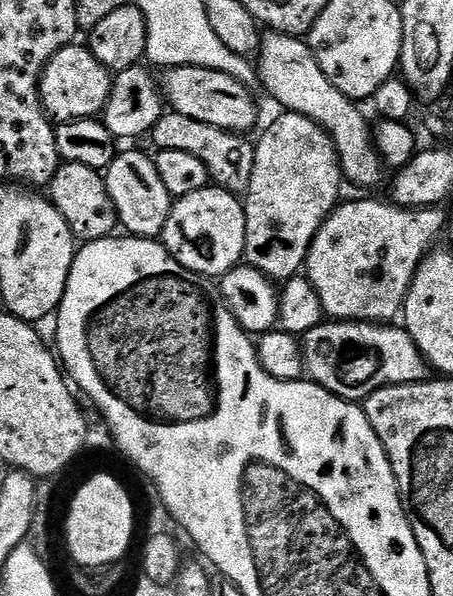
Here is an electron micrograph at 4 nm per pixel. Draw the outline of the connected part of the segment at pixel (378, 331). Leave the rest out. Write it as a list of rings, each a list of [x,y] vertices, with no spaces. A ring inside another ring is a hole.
[[[324,320],[317,328],[302,335],[301,345],[306,377],[330,394],[344,398],[346,402],[359,404],[381,388],[400,386],[406,382],[426,382],[433,374],[431,367],[427,365],[427,359],[423,357],[411,335],[406,329],[399,327],[398,330],[395,324]]]

